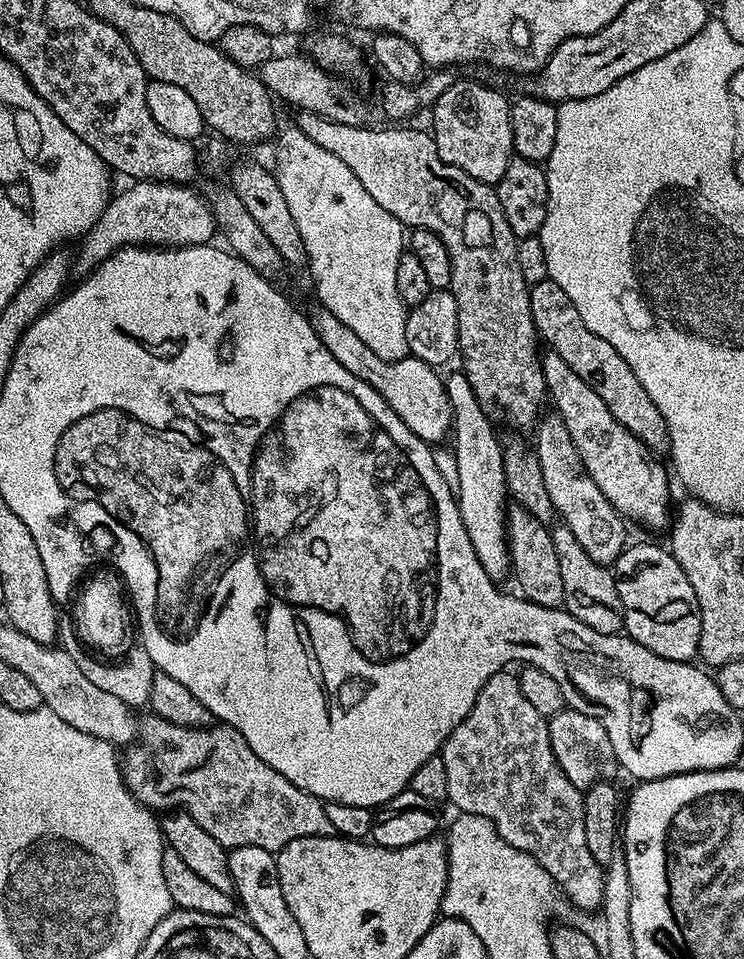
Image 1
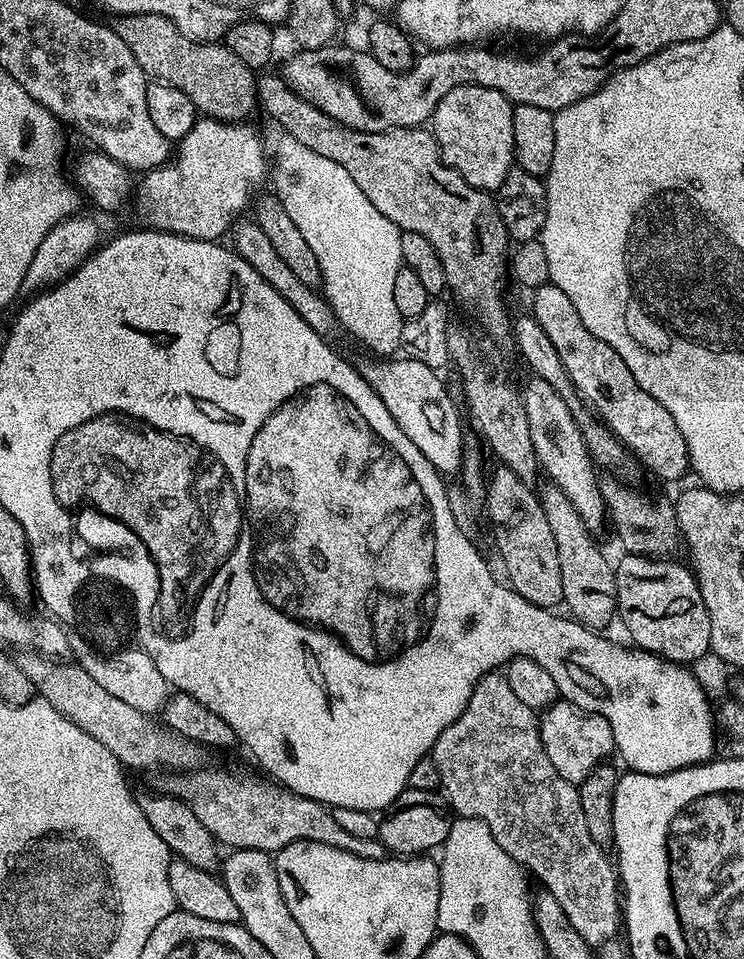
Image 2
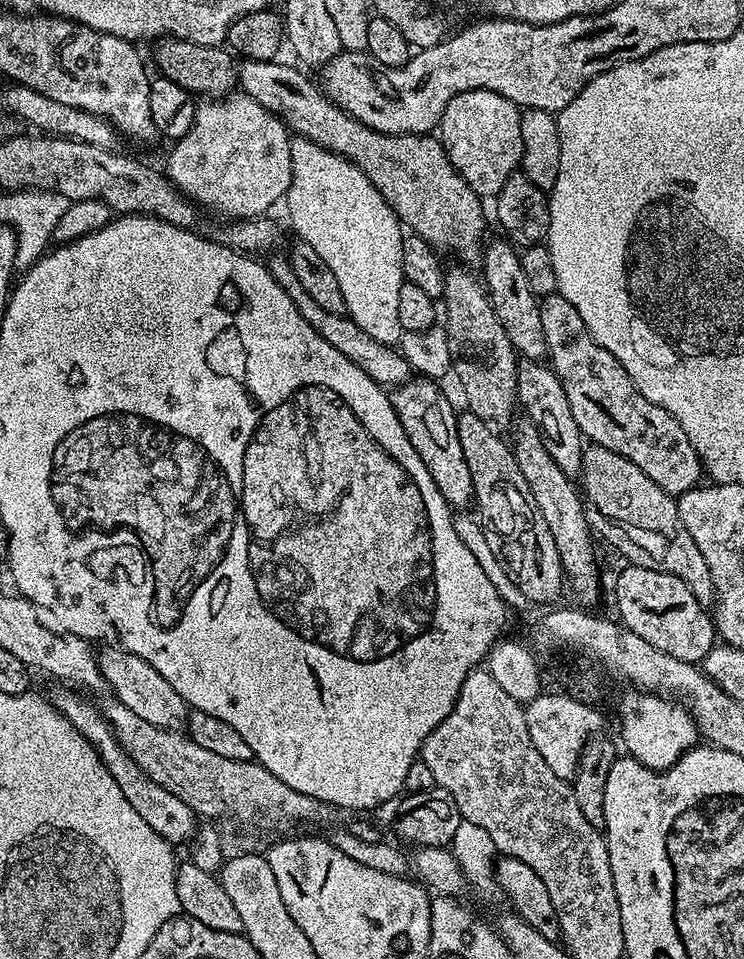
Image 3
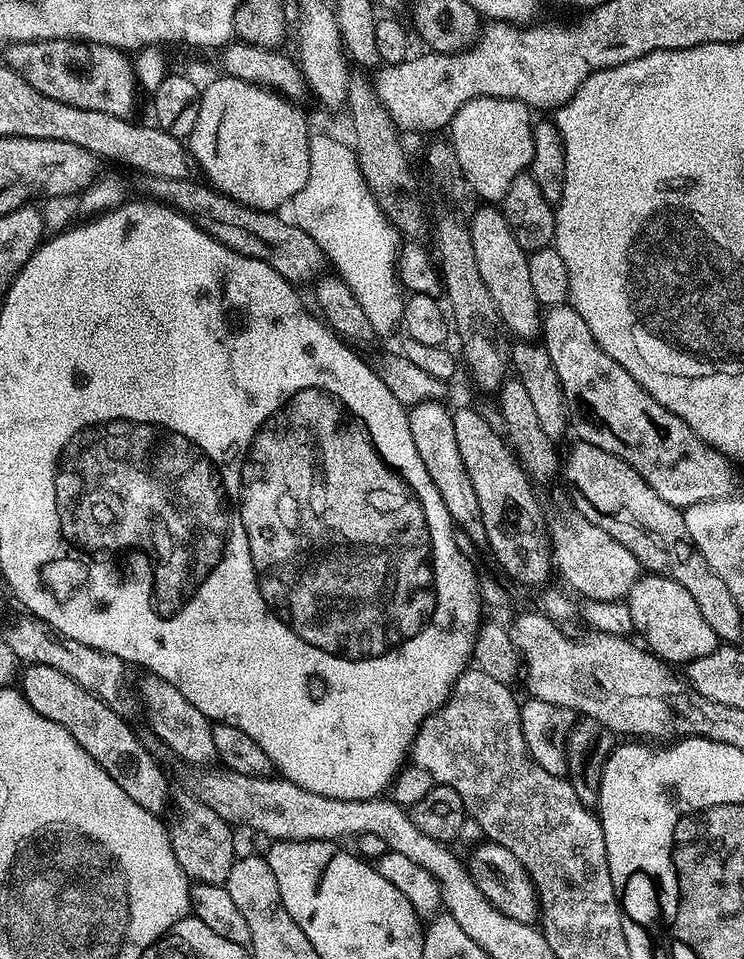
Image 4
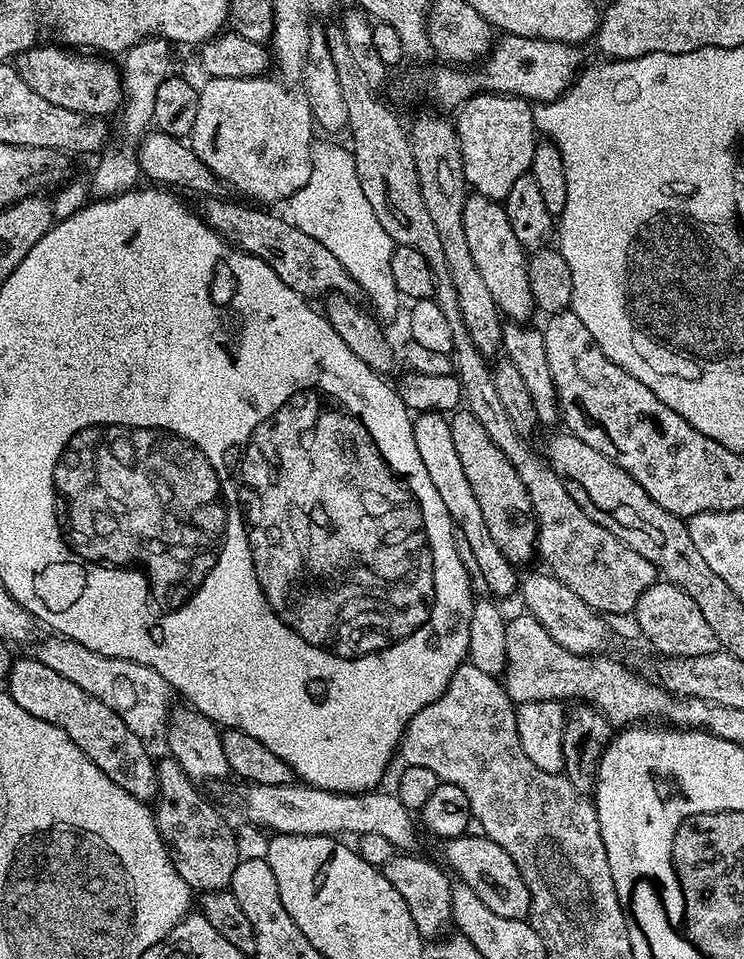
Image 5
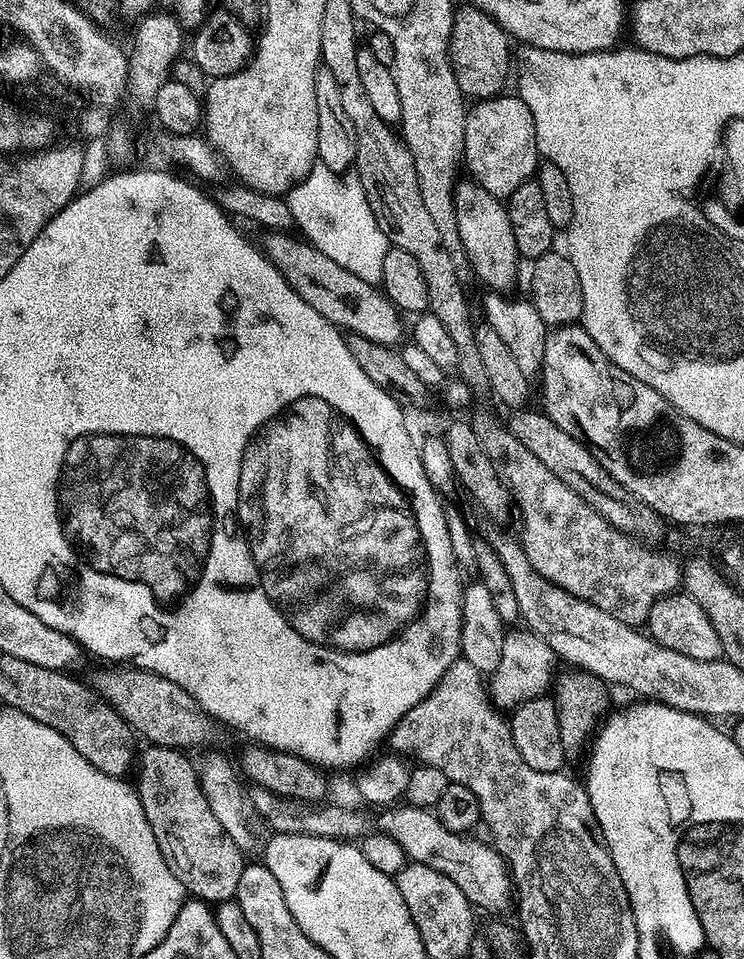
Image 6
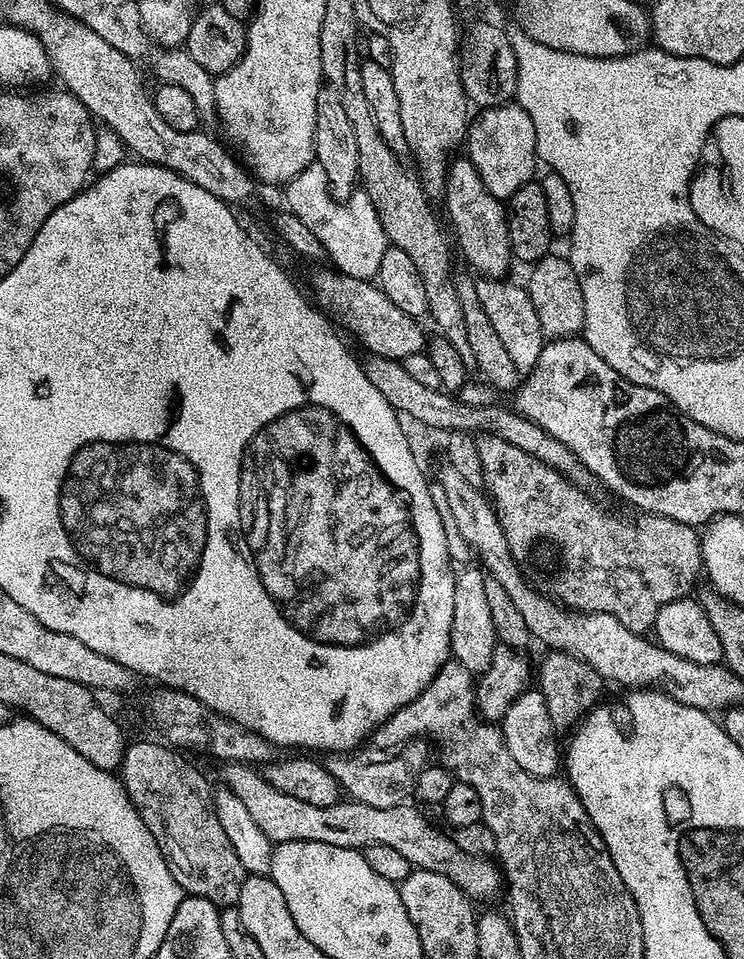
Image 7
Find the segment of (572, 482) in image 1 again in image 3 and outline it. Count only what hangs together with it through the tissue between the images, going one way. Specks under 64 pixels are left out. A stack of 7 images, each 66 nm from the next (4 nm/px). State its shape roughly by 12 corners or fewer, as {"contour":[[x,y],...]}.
{"contour":[[517,359],[516,399],[567,476],[586,441],[551,363]]}

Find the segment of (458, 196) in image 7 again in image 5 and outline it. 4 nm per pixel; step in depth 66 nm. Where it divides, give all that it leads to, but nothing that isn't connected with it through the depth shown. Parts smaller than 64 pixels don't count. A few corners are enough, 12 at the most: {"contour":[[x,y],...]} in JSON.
{"contour":[[469,195],[462,226],[501,317],[531,321],[528,256],[503,203]]}

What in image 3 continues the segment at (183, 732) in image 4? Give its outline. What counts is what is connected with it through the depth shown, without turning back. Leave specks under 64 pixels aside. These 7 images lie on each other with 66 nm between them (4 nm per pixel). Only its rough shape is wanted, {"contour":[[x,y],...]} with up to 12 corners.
{"contour":[[99,649],[111,695],[159,728],[188,703],[141,656]]}

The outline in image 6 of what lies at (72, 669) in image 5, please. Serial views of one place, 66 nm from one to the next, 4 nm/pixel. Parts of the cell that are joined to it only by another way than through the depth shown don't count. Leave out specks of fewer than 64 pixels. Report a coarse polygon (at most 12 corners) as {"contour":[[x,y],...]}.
{"contour":[[104,666],[90,684],[149,745],[189,750],[212,717],[170,678]]}

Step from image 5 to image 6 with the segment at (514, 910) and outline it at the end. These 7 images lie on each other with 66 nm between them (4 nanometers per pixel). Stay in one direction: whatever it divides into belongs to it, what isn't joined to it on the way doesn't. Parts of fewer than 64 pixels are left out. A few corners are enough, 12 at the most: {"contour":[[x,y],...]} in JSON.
{"contour":[[391,807],[378,824],[413,864],[446,874],[477,909],[508,912],[514,885],[491,843],[435,811]]}

